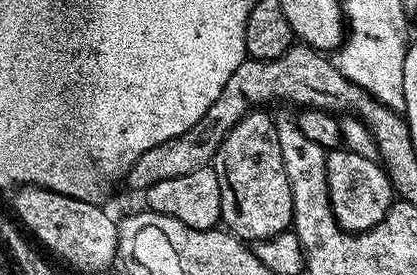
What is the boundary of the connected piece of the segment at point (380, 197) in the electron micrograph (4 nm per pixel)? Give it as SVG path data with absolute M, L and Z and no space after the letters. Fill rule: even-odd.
M339 148L327 153L326 171L330 207L334 219L343 230L351 232L371 230L373 226L384 220L384 216L396 201L394 185L377 161L368 160L367 157L358 156L348 149Z

